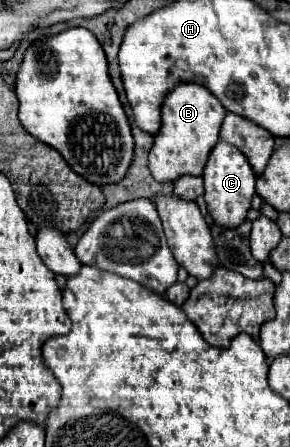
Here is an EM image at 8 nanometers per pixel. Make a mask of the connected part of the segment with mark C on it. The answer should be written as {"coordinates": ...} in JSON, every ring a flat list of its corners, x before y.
{"coordinates":[[220,140,208,156,202,178,204,178,204,190,206,190,204,192,206,206,214,222,228,228,236,228,238,224,242,224,246,218,246,212,250,210,250,200,254,196,254,182,256,182,254,170,250,168,250,162,242,156,242,152,238,152,238,148,234,148,232,144,226,144,224,140]]}

